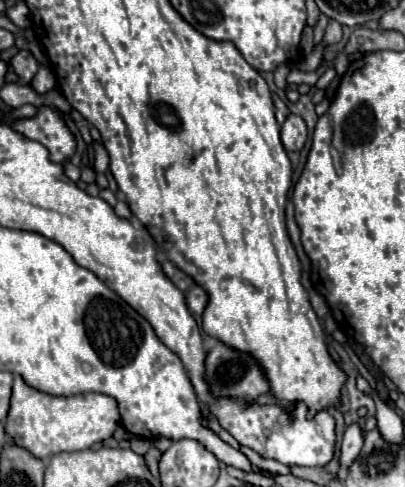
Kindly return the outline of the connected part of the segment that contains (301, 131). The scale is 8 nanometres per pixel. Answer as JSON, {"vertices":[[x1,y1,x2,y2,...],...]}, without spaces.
{"vertices":[[290,114,286,118,286,122,282,124,280,131,281,142,284,144,284,148,288,152,302,150,302,146,306,142,306,136,308,136,308,132,306,132,304,120,300,116,296,116,296,114]]}

